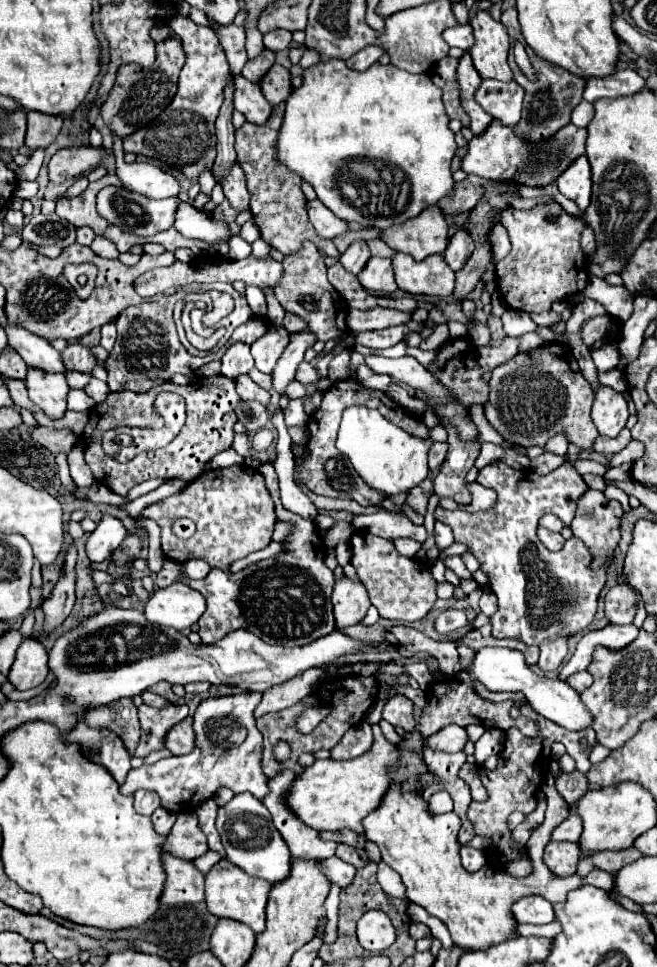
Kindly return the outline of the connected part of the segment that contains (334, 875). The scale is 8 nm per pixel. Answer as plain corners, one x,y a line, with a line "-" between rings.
331,856
331,858
327,858
327,860
321,860
321,864
323,864
325,874
329,876
329,880
331,880
333,884
337,884
339,888
347,888
347,886
353,882
355,872
357,872
355,866
343,862
343,860
337,858
337,856

